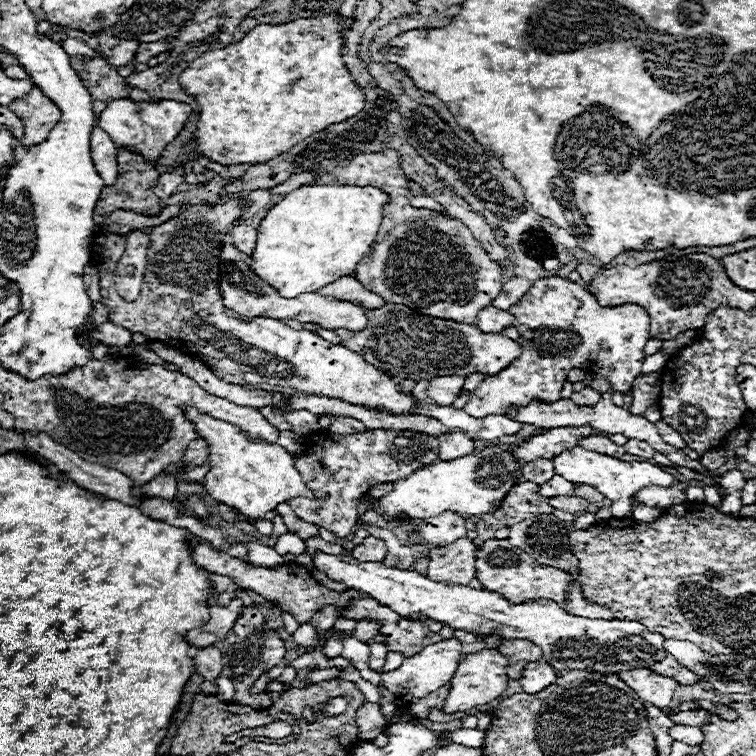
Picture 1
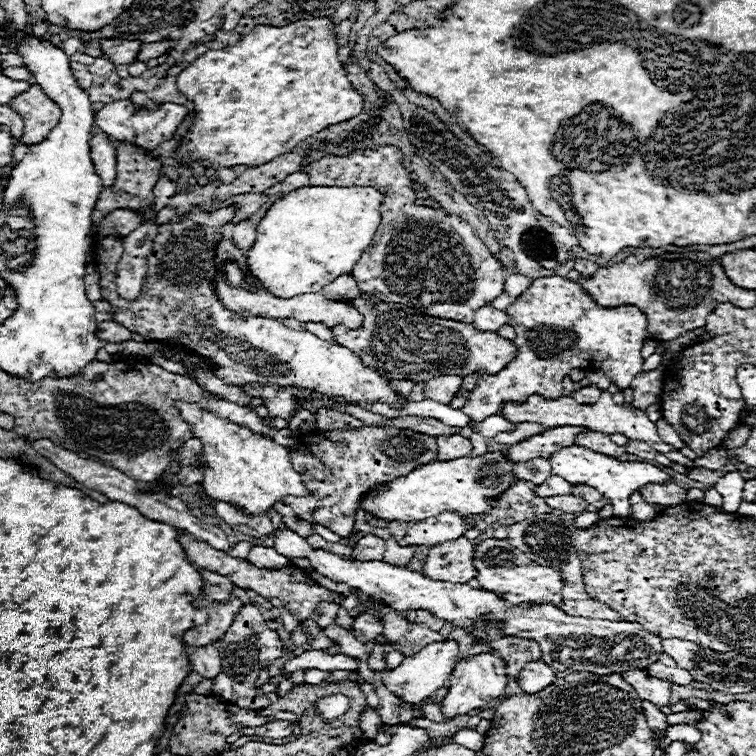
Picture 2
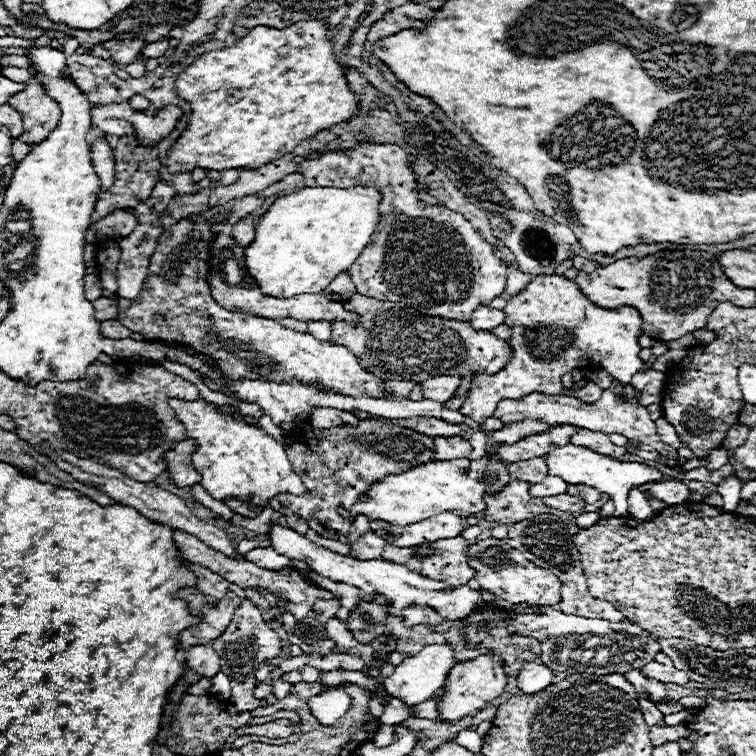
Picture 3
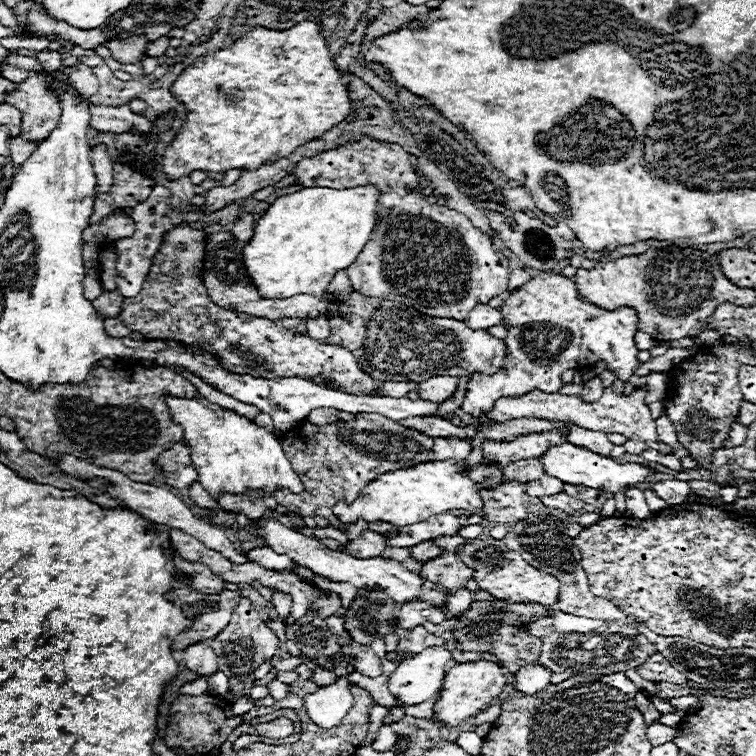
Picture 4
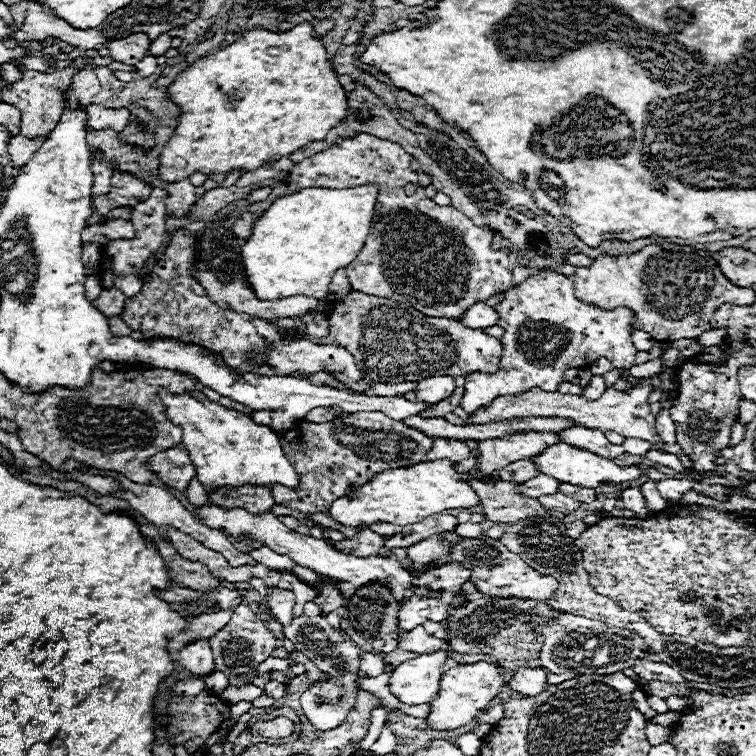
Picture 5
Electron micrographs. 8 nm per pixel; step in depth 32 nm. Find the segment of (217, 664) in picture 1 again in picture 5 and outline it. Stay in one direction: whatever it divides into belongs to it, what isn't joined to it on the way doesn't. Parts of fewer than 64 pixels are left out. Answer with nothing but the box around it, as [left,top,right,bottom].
[176,640,216,676]

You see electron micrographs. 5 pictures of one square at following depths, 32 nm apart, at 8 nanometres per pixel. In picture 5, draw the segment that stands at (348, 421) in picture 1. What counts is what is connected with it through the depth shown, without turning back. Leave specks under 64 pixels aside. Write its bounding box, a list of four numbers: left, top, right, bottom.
[304,408,338,424]

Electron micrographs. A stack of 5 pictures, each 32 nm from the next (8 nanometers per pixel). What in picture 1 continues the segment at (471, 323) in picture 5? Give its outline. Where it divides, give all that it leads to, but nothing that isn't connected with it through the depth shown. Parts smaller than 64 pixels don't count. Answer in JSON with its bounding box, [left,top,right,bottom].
[478,306,514,334]

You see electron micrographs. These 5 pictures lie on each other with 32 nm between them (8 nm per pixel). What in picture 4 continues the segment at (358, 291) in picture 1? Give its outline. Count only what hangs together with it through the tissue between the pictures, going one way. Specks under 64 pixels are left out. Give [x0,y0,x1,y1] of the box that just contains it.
[324,270,354,302]

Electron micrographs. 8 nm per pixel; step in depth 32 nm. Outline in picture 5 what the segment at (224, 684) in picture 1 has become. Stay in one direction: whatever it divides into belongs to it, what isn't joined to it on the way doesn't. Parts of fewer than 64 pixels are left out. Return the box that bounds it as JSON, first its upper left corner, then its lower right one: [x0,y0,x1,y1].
[204,672,228,694]

